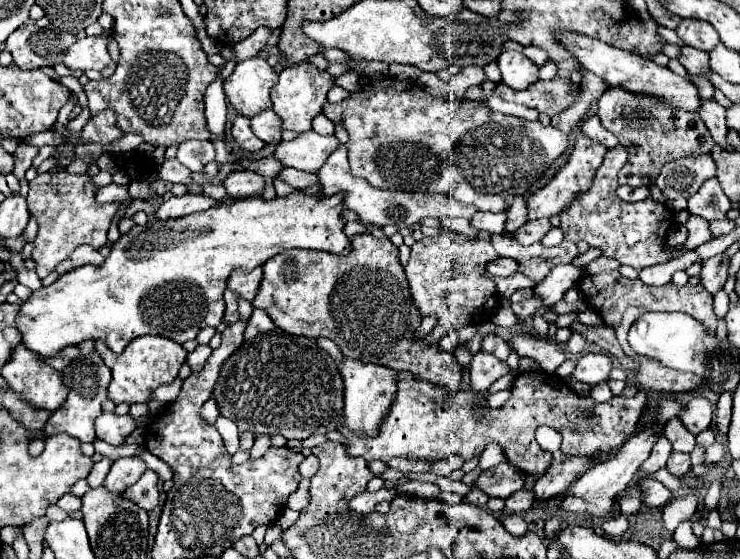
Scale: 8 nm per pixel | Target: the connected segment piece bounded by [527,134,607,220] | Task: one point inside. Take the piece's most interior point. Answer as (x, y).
(575, 175)

